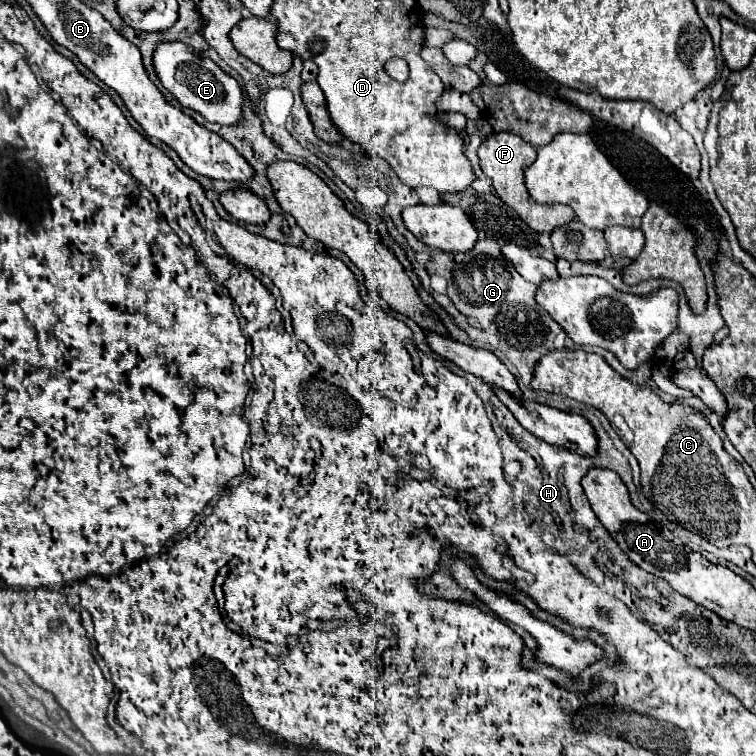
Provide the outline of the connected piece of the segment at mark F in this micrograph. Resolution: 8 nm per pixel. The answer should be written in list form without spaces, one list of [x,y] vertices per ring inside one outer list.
[[[498,132],[492,134],[490,138],[486,138],[478,150],[478,158],[480,158],[480,168],[482,172],[492,178],[492,186],[496,190],[496,194],[510,206],[514,208],[520,218],[536,232],[546,232],[550,234],[556,226],[562,226],[566,222],[570,222],[574,218],[574,210],[570,206],[564,204],[540,204],[534,202],[532,196],[528,196],[526,184],[524,184],[524,170],[536,160],[536,146],[528,144],[522,136],[516,134],[508,134],[508,132]]]

